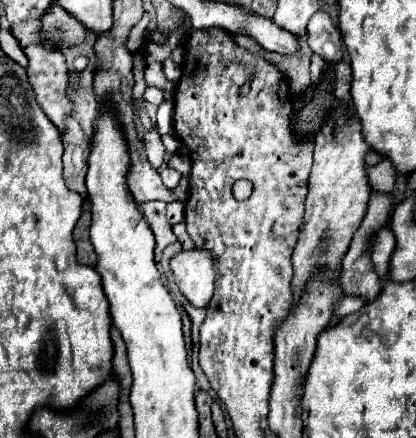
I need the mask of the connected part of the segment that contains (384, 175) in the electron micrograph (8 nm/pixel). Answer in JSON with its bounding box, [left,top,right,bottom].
[368,160,396,192]

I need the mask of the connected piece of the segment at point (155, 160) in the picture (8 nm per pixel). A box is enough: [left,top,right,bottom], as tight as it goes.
[144,126,164,170]

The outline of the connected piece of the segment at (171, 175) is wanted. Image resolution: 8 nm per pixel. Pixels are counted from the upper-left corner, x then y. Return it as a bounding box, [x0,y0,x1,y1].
[160,168,180,188]

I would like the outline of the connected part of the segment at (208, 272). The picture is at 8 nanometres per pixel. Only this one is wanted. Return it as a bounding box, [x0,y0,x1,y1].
[170,248,218,308]

